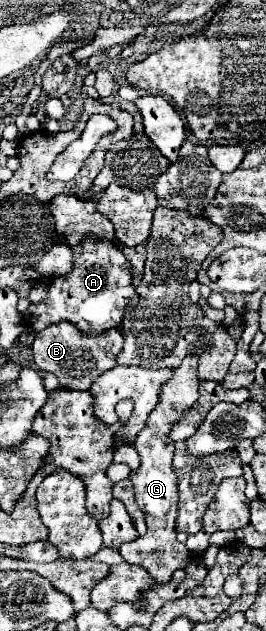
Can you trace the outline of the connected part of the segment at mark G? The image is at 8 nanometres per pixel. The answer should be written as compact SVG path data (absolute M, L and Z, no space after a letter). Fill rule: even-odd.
M185 358L181 368L173 372L169 382L165 382L161 386L159 404L153 408L145 428L141 430L141 434L133 442L135 450L139 452L141 464L129 476L129 480L131 480L133 490L135 490L135 502L137 502L139 510L145 514L147 532L145 532L145 536L123 544L119 548L119 552L129 564L145 566L149 570L149 574L153 574L153 578L159 584L169 582L171 574L175 570L185 568L191 562L191 552L187 550L185 544L177 542L177 534L173 530L173 522L177 518L177 478L175 478L175 472L171 468L175 444L169 440L169 430L171 430L173 422L177 418L181 418L185 414L185 410L189 410L189 406L193 406L197 402L197 388L199 388L197 364L191 358ZM177 382L191 382L191 384L177 386ZM177 390L183 390L183 392L177 392Z

